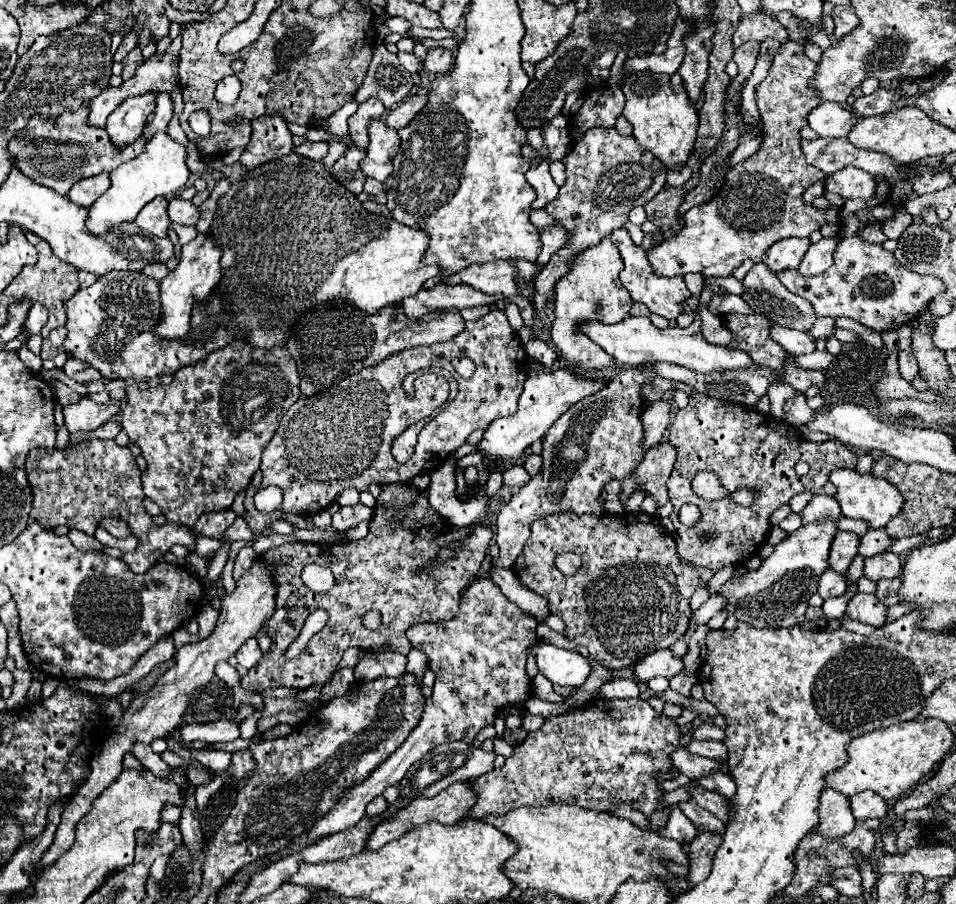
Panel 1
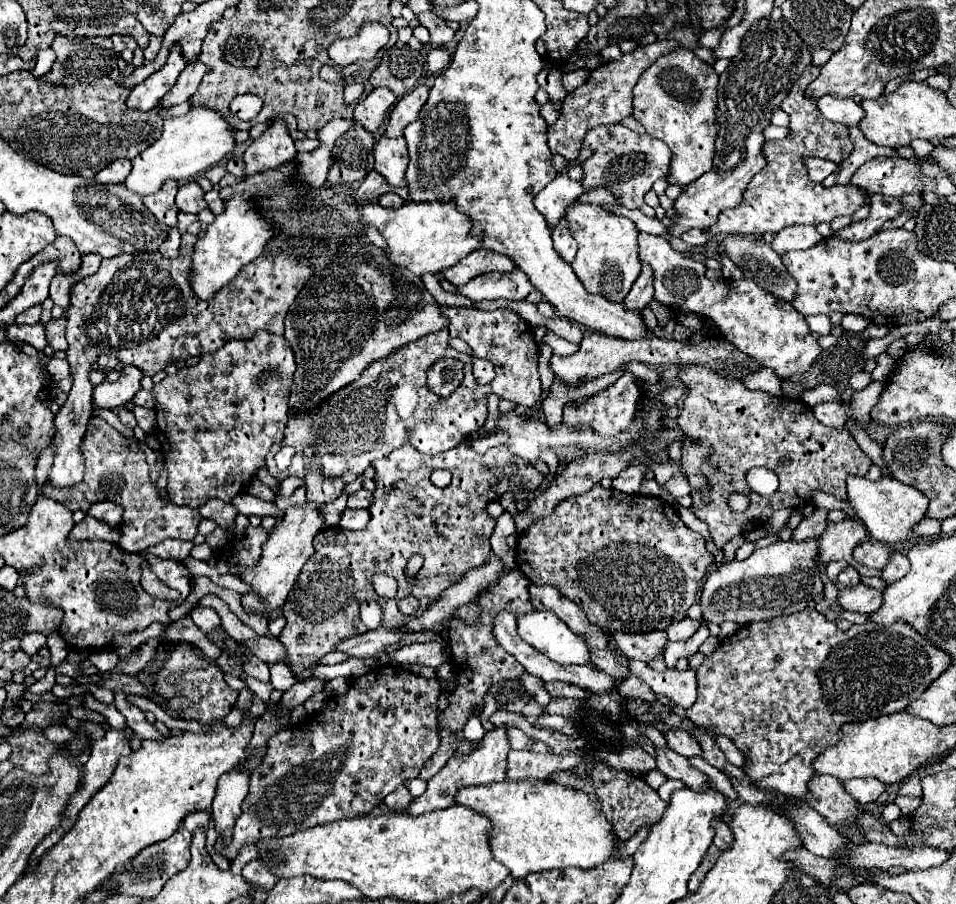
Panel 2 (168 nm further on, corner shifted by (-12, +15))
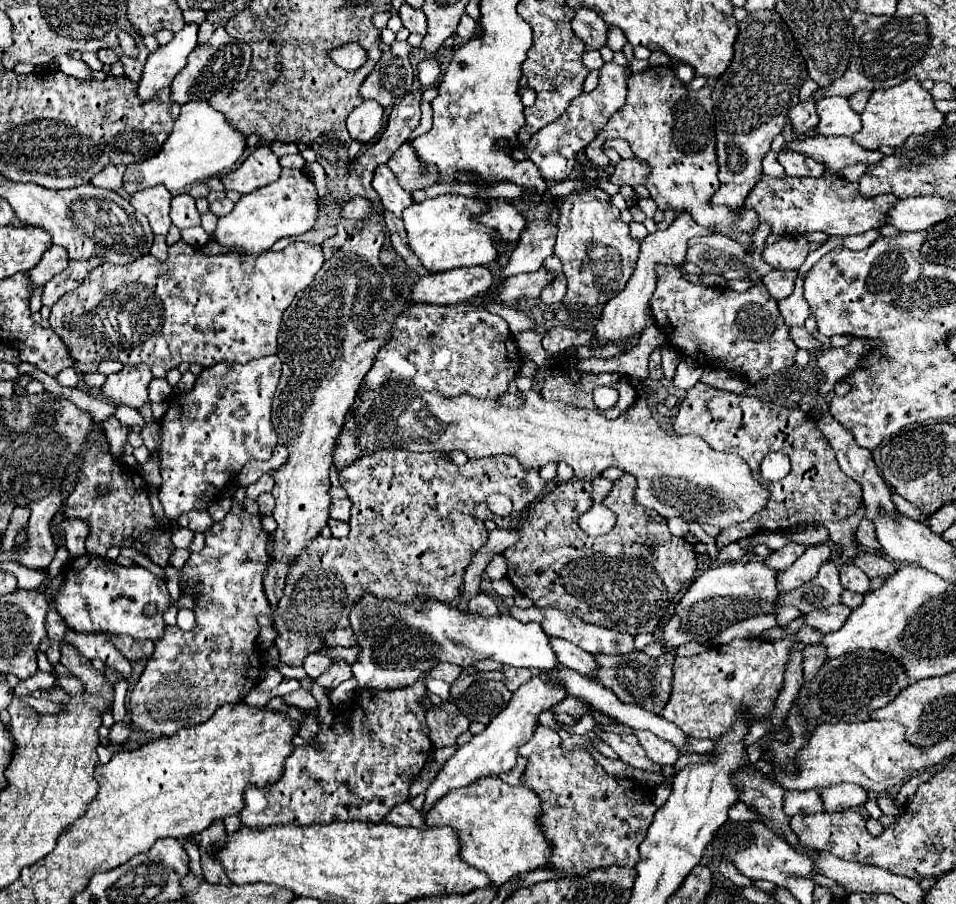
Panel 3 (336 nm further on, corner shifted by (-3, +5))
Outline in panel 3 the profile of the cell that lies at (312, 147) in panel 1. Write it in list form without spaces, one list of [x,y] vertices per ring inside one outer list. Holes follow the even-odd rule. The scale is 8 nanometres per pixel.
[[[296,152],[296,154],[292,154],[292,156],[282,156],[282,158],[280,158],[280,164],[282,164],[282,168],[304,168],[306,160],[302,158],[300,152]]]

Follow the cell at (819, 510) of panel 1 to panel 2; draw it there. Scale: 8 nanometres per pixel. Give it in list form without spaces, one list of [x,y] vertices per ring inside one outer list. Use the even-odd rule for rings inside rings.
[[[815,508],[815,512],[807,518],[803,518],[803,522],[793,530],[793,542],[803,542],[809,538],[817,538],[819,534],[823,534],[827,528],[827,510],[823,508]]]

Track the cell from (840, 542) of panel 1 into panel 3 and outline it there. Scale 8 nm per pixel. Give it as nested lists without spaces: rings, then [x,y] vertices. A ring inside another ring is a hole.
[[[816,544],[808,546],[806,552],[784,572],[778,574],[778,584],[782,592],[790,592],[794,588],[800,588],[808,580],[816,578],[818,568],[828,562],[832,556],[832,548],[828,544]]]

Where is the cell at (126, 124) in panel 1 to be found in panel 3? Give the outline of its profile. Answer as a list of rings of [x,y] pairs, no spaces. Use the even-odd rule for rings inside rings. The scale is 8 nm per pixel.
[[[186,24],[166,46],[160,46],[154,54],[148,56],[136,90],[142,102],[152,100],[158,90],[170,88],[176,74],[186,66],[188,54],[196,48],[196,32],[196,24]]]

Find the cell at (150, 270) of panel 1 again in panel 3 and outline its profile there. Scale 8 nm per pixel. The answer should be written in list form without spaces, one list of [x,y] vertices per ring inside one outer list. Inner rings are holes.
[[[156,236],[154,238],[154,244],[150,248],[150,254],[154,258],[160,258],[164,262],[164,258],[168,258],[168,244],[166,244],[166,238],[164,236]]]

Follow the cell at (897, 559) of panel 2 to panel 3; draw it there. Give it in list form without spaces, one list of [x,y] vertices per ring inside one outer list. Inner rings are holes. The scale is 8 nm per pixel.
[[[858,554],[858,558],[854,558],[854,564],[862,568],[868,574],[868,578],[876,578],[876,576],[888,578],[890,574],[896,572],[896,564],[878,554]]]

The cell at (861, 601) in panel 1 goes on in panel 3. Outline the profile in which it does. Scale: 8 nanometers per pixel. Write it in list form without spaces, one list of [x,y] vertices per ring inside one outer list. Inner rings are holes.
[[[832,604],[828,608],[822,610],[814,610],[812,614],[806,616],[806,624],[822,630],[824,634],[828,632],[836,632],[840,630],[840,626],[848,620],[852,608],[848,608],[846,604]]]

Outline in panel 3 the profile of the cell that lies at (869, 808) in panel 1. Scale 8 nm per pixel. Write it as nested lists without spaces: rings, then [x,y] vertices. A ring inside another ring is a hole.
[[[840,784],[840,786],[830,786],[820,790],[820,798],[824,800],[826,812],[842,812],[866,804],[868,794],[864,788],[856,784]]]

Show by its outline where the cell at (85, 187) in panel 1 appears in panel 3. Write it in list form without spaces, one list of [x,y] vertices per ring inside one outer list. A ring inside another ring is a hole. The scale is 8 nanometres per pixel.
[[[106,166],[100,174],[96,174],[96,178],[92,178],[92,186],[120,192],[124,170],[126,170],[126,166]]]

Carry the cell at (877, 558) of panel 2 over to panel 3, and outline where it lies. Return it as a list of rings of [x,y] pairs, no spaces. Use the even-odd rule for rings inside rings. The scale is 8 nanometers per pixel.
[[[844,564],[840,566],[840,582],[844,588],[854,590],[854,592],[870,592],[870,578],[854,564]]]

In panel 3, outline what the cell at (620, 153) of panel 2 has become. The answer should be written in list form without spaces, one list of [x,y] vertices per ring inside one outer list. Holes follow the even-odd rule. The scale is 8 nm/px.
[[[630,158],[630,160],[620,160],[616,164],[616,168],[612,170],[612,174],[608,176],[608,180],[618,186],[628,184],[634,188],[636,184],[644,184],[648,174],[650,174],[648,162],[642,162],[638,158]]]

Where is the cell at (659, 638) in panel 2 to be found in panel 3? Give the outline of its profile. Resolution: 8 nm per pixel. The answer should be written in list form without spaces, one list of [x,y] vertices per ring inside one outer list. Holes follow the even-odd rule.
[[[512,606],[510,608],[510,616],[514,616],[520,622],[538,622],[548,636],[564,638],[568,642],[574,642],[576,646],[580,646],[582,650],[586,650],[590,654],[616,654],[616,656],[624,656],[624,654],[630,654],[630,652],[636,650],[632,634],[620,634],[620,632],[614,632],[614,630],[608,630],[608,628],[602,628],[602,626],[592,626],[592,624],[580,622],[576,616],[566,614],[562,610],[554,610],[554,608],[528,608],[528,610],[522,610],[518,606]]]

